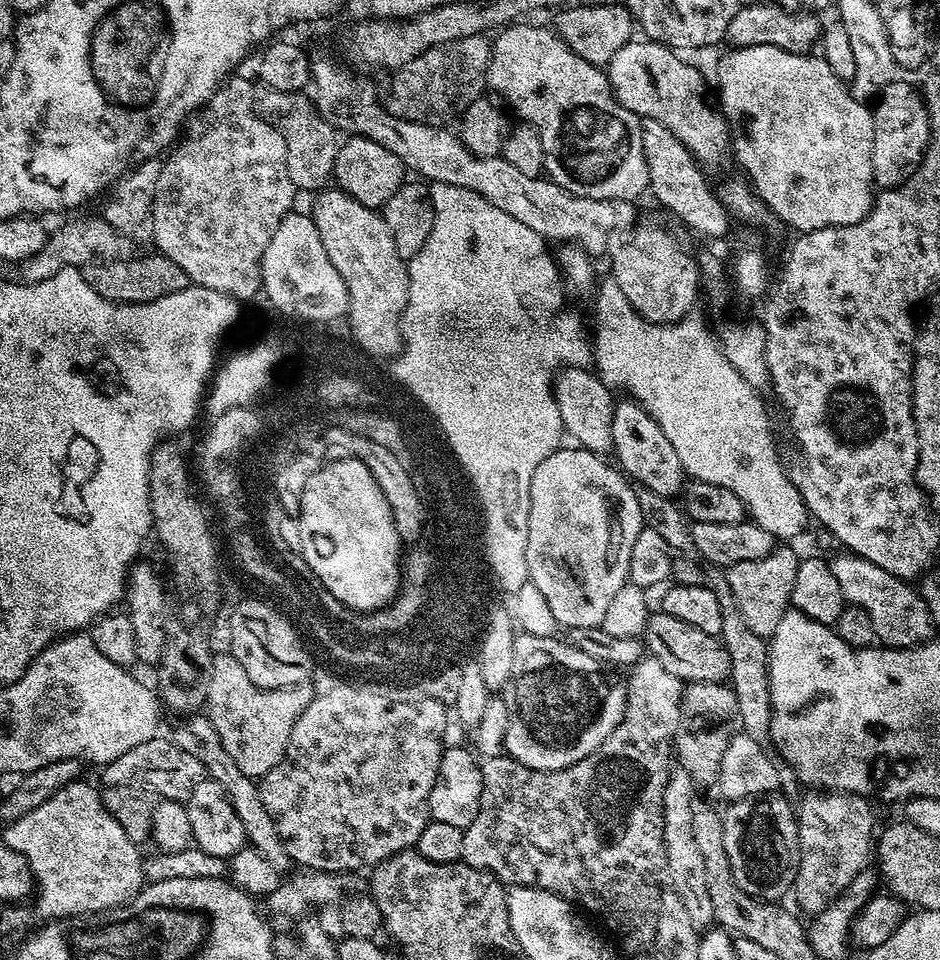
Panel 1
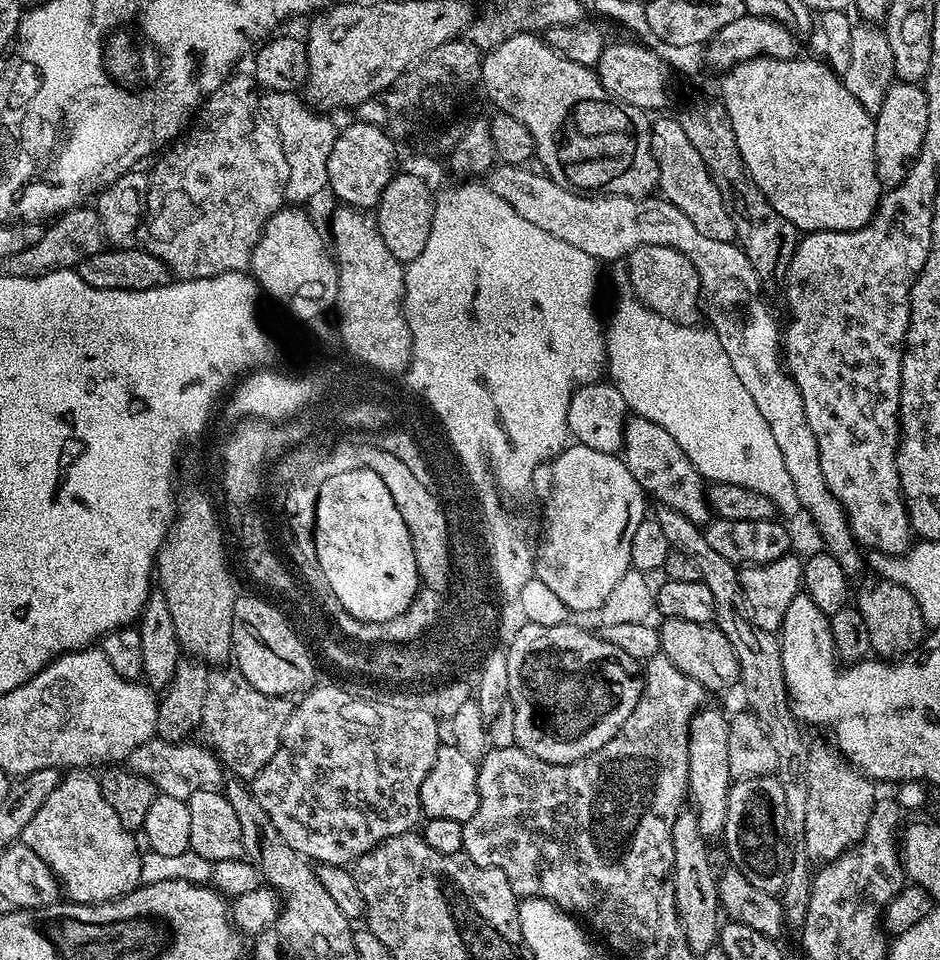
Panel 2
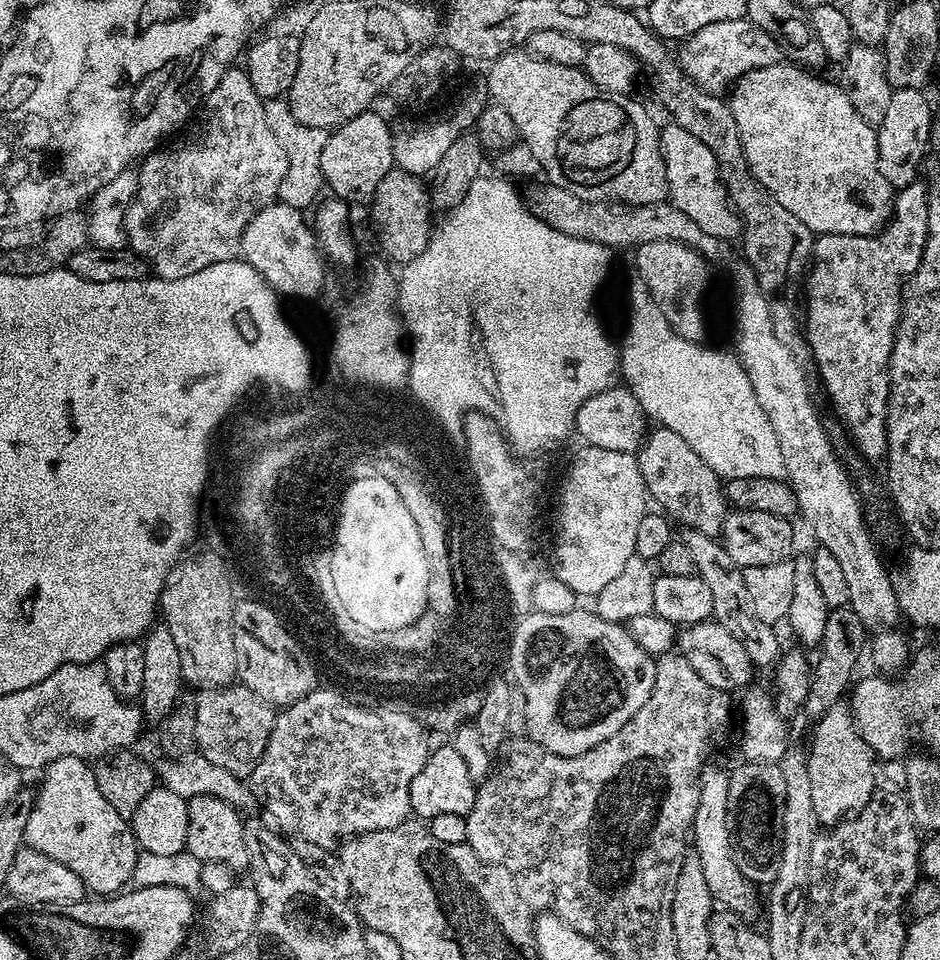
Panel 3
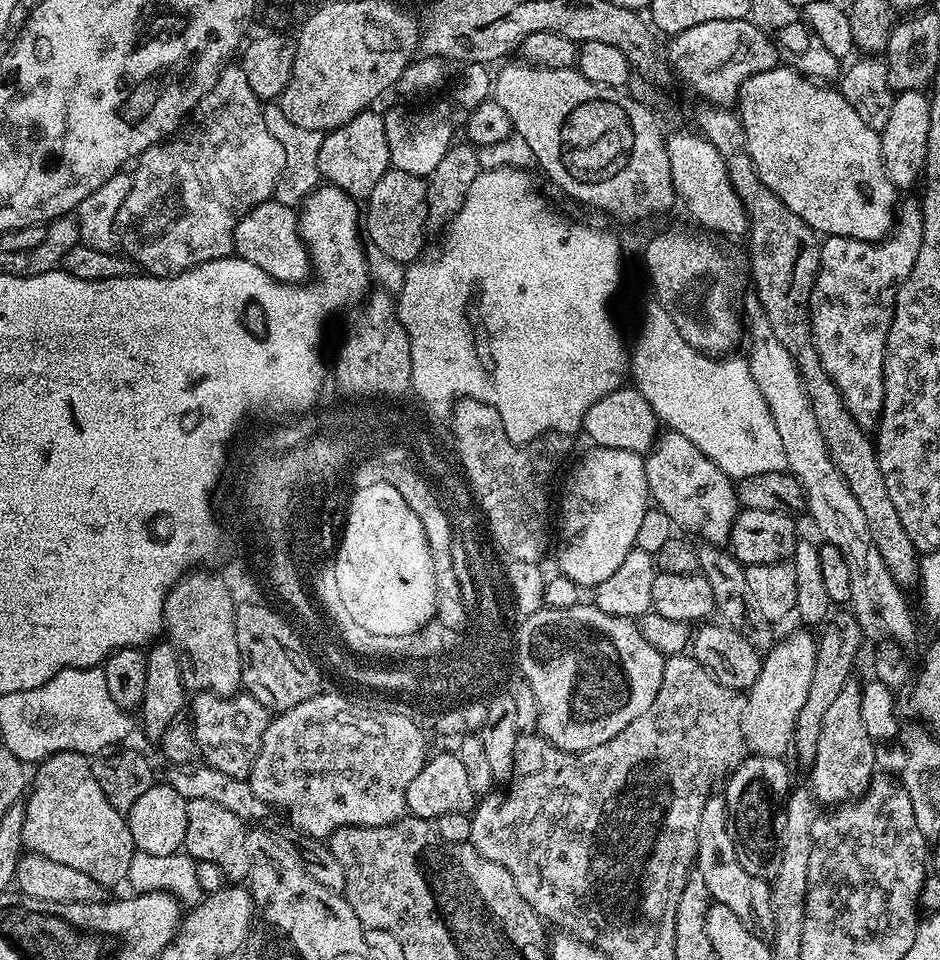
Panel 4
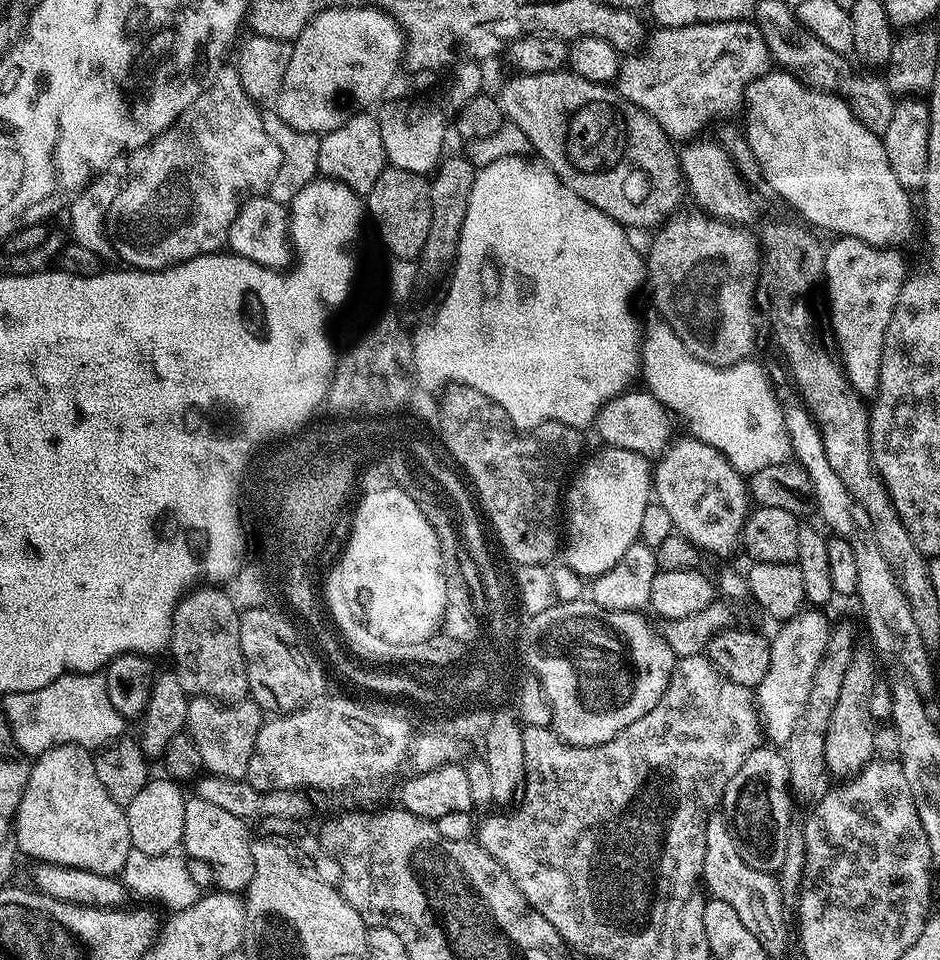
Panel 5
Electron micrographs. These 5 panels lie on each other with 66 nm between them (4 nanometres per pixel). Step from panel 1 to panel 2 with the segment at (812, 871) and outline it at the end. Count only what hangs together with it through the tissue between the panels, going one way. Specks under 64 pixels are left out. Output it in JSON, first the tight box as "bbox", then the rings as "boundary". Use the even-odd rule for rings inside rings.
{"bbox":[802,748,878,862],"boundary":[[[808,748],[808,793],[802,843],[803,851],[819,862],[838,859],[864,837],[878,799],[877,785],[853,768],[839,751],[829,748]]]}

